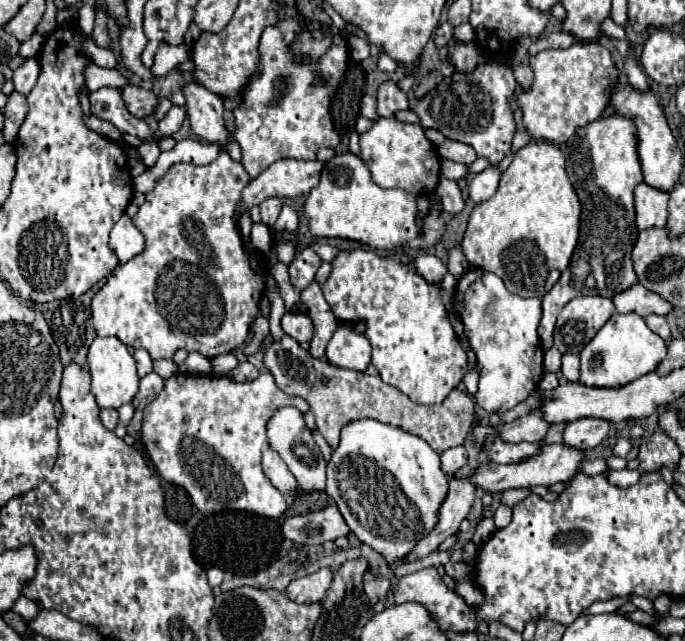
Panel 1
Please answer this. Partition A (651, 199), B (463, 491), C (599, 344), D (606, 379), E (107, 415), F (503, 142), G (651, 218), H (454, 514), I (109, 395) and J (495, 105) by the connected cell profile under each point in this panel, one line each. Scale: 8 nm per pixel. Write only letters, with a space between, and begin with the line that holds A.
A G
B H
C D
E
F J
I

